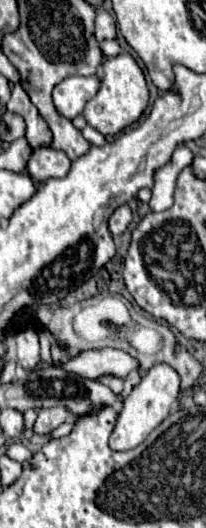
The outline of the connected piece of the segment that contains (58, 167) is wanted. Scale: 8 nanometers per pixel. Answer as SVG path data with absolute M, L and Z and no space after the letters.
M39 148L33 150L27 172L33 180L43 182L47 178L63 178L71 168L71 160L63 150Z

